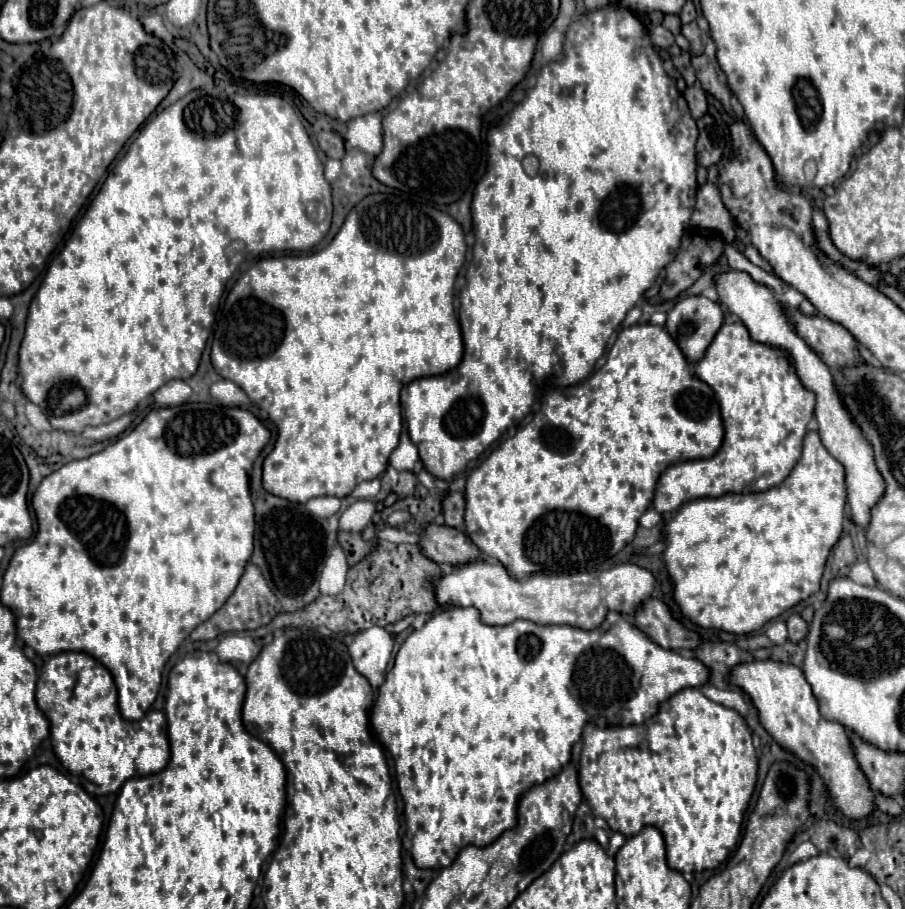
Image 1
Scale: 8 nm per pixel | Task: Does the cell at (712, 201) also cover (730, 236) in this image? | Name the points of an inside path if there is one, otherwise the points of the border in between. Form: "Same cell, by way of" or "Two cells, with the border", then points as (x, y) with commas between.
Same cell, by way of (723, 217)

